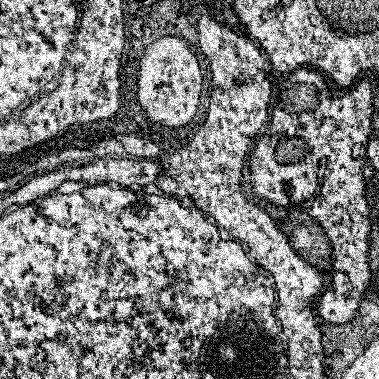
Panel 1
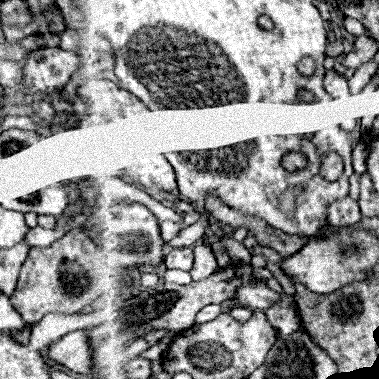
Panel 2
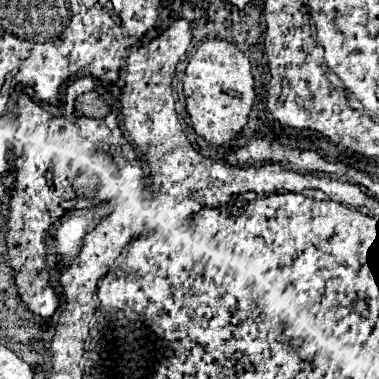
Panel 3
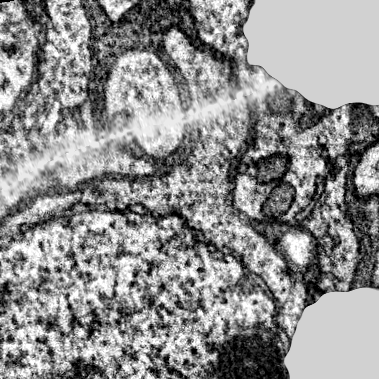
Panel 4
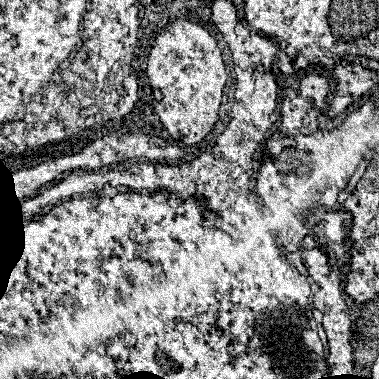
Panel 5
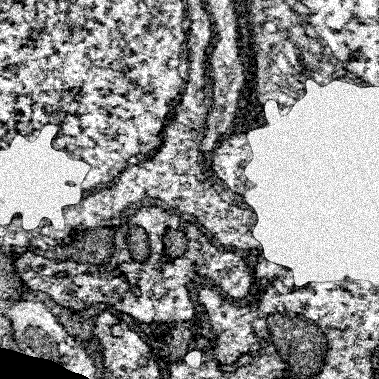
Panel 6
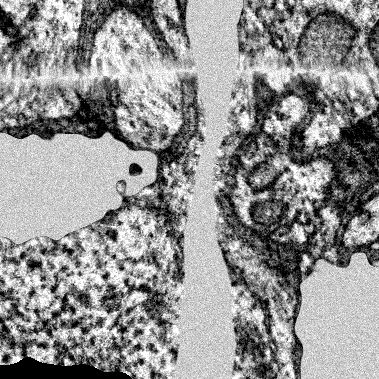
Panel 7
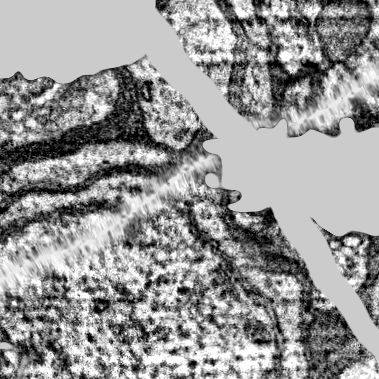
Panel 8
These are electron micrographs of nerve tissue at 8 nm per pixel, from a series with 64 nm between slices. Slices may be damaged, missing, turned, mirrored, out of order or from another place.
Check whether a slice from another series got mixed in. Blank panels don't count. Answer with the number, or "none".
2

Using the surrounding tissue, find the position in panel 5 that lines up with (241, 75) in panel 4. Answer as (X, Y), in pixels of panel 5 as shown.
(288, 51)

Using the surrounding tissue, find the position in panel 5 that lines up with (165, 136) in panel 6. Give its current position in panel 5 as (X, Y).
(182, 199)

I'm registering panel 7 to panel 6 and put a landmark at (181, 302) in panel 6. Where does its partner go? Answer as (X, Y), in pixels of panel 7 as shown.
(332, 156)

